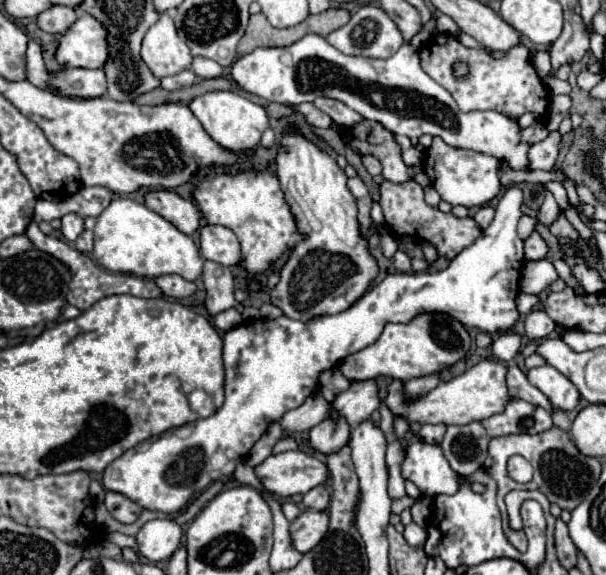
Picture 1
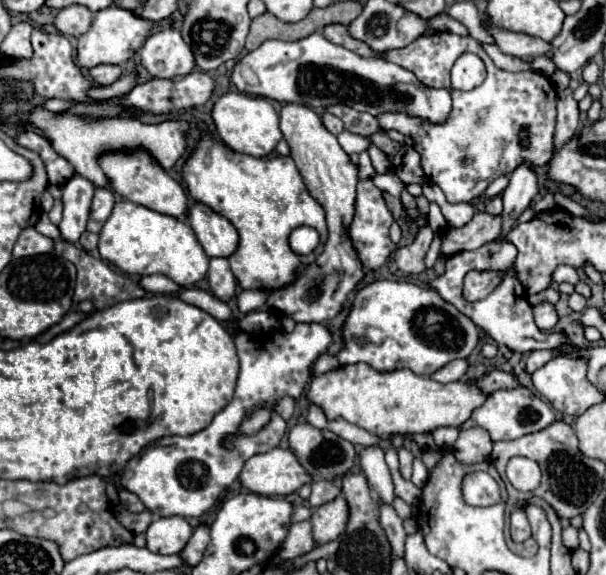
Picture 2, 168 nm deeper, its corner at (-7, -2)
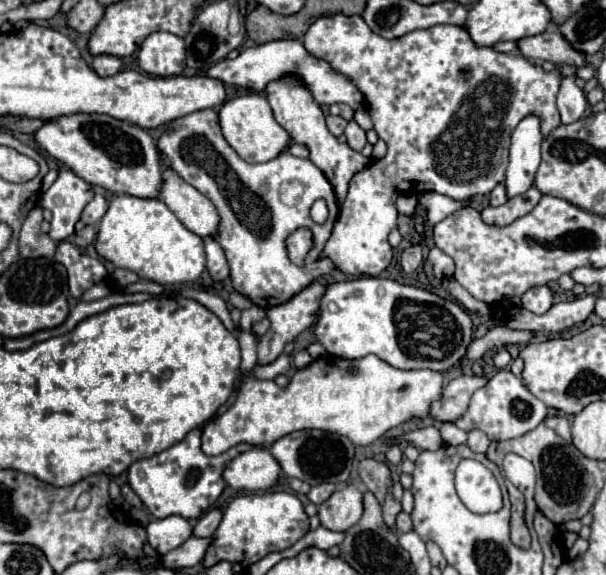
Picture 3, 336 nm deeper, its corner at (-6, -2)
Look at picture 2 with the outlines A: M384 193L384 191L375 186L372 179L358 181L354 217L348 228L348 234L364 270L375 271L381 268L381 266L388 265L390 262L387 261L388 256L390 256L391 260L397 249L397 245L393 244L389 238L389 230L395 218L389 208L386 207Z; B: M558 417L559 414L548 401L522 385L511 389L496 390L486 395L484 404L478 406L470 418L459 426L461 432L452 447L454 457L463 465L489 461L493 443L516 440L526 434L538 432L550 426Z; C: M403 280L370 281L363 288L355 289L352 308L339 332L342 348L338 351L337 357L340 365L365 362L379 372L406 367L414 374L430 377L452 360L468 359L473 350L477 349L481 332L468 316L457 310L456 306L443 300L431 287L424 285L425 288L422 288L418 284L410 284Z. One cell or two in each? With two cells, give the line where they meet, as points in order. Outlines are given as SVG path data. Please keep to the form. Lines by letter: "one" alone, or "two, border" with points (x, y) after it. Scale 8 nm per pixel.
A: one
B: two, border (461, 431), (474, 426), (482, 427), (493, 442)
C: one

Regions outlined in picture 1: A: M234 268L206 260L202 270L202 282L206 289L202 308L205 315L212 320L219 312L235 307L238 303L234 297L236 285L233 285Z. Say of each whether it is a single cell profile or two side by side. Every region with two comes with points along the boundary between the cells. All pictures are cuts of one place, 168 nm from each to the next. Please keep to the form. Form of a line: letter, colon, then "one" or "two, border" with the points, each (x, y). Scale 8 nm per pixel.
A: one

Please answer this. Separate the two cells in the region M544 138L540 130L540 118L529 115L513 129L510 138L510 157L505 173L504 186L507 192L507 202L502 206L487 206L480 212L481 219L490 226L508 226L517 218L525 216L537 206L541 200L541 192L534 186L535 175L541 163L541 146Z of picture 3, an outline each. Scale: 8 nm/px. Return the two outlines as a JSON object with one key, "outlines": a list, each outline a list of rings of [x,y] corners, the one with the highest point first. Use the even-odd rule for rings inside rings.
{"outlines":[[[[538,116],[523,118],[513,129],[504,181],[507,199],[525,194],[534,186],[535,175],[541,163],[543,140]]],[[[533,186],[525,194],[507,199],[507,202],[502,206],[487,206],[487,208],[480,212],[480,216],[483,222],[490,226],[508,226],[515,222],[517,218],[531,212],[541,198],[541,192],[539,192],[536,186]]]]}

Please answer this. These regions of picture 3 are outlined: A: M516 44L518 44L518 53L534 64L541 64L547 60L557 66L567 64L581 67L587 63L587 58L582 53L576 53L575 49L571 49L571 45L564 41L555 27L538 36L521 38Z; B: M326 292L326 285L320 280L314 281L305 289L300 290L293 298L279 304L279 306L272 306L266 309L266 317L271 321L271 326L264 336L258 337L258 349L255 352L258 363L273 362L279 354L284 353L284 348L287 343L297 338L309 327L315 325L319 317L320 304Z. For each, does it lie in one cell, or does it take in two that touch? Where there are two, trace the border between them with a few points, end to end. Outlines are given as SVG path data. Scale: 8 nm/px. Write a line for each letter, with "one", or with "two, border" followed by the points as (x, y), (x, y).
A: one
B: one

